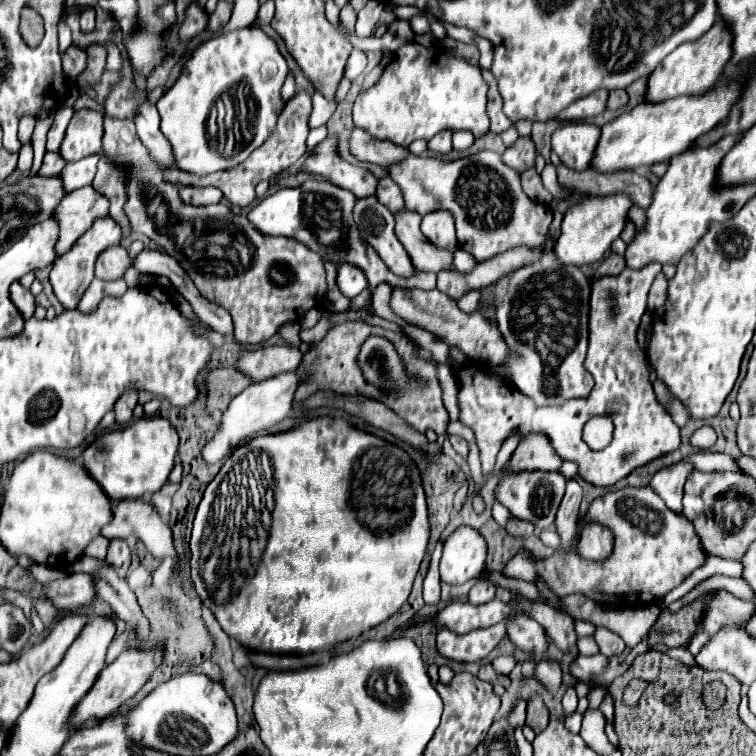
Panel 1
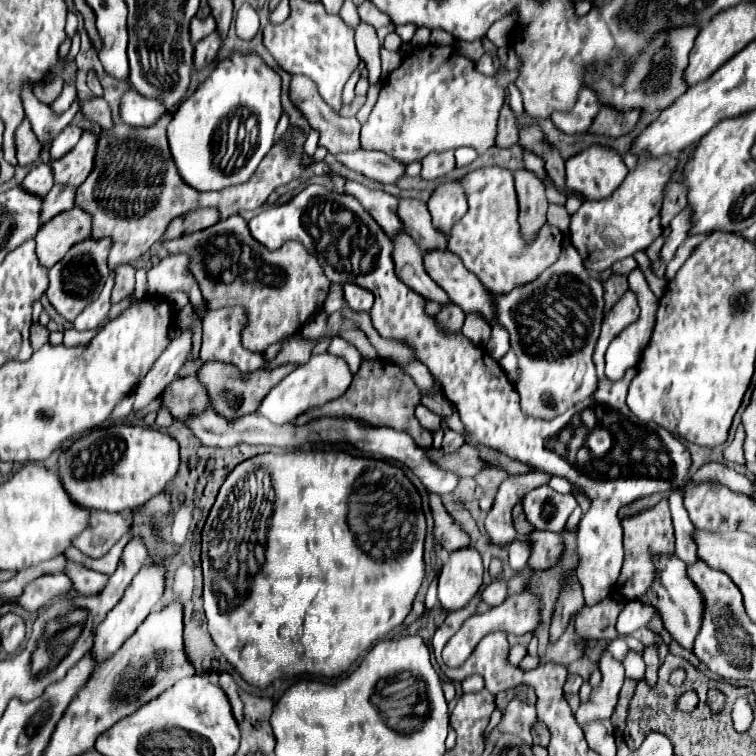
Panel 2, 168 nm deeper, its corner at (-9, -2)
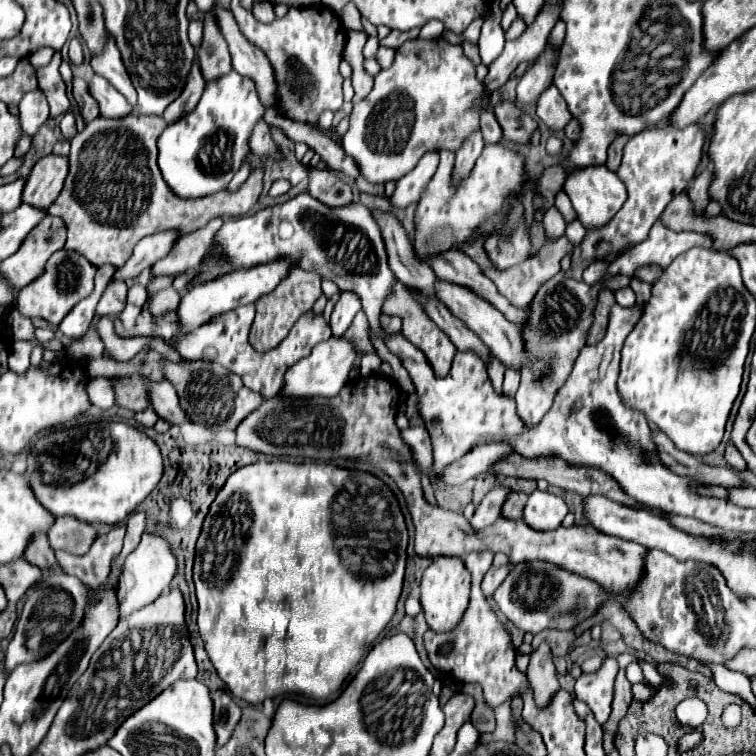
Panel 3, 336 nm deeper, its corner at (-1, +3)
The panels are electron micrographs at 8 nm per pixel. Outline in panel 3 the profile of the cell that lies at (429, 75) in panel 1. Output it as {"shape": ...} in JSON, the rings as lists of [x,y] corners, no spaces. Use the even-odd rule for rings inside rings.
{"shape":[[[414,39],[398,47],[394,63],[376,75],[374,89],[370,91],[370,95],[360,103],[354,103],[350,115],[350,127],[342,137],[342,147],[356,161],[364,179],[372,183],[386,183],[390,179],[404,177],[410,169],[416,167],[420,157],[428,151],[460,149],[460,145],[472,133],[480,131],[478,129],[480,113],[488,107],[492,107],[490,93],[488,89],[484,89],[484,83],[476,79],[476,69],[466,59],[460,45],[450,45],[444,39],[434,39],[434,41]]]}

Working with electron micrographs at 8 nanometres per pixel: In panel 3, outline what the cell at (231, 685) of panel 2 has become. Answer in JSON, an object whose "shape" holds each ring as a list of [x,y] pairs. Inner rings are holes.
{"shape":[[[224,689],[212,693],[214,699],[214,729],[218,737],[218,747],[222,747],[230,737],[240,721],[240,707],[234,703],[232,695]]]}

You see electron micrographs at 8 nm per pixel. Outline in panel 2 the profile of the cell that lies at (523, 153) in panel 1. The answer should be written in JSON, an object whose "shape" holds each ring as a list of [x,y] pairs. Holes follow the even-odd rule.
{"shape":[[[530,170],[514,172],[516,194],[518,194],[518,222],[524,240],[532,240],[546,222],[548,200],[544,194],[544,184]]]}

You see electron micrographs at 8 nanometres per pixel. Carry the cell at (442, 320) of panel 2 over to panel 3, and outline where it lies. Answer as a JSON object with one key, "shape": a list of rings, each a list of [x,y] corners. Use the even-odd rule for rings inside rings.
{"shape":[[[396,283],[394,287],[394,293],[386,299],[384,303],[384,309],[382,309],[386,315],[400,315],[402,317],[402,333],[408,341],[412,341],[418,349],[424,351],[426,359],[430,361],[430,365],[436,369],[436,375],[446,375],[450,365],[452,365],[452,359],[454,359],[454,353],[456,353],[456,347],[452,345],[452,341],[448,339],[448,335],[444,335],[444,331],[424,313],[424,309],[420,307],[420,303],[412,297],[412,293],[408,293],[408,289],[404,289],[404,285]]]}

